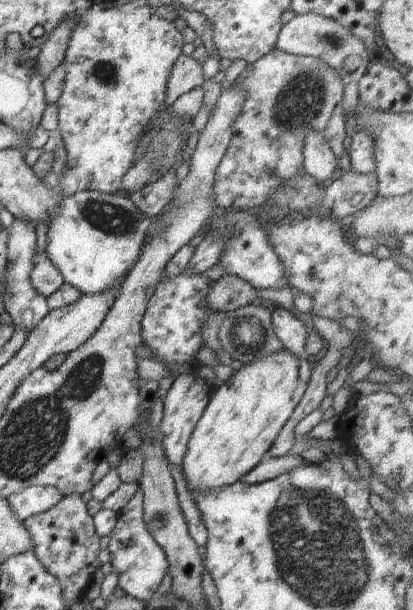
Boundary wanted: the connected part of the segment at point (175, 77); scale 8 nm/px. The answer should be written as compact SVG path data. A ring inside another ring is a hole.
M181 55L170 70L162 110L170 108L180 96L202 86L204 82L203 66L200 66L191 56Z

